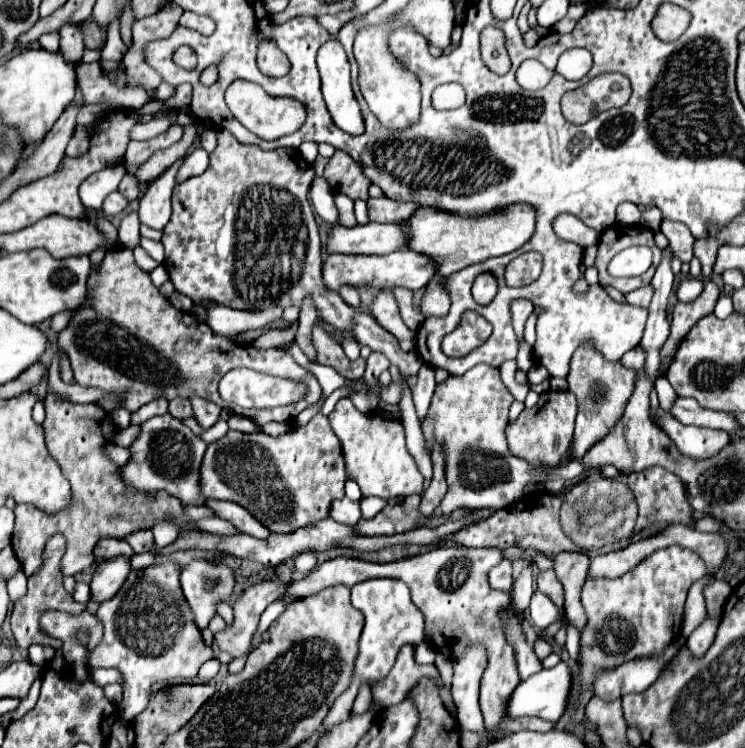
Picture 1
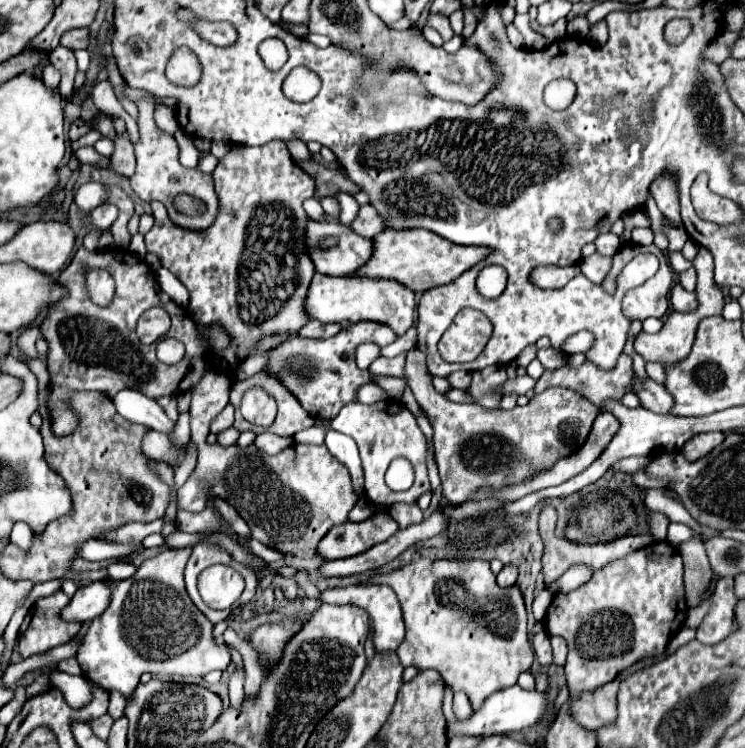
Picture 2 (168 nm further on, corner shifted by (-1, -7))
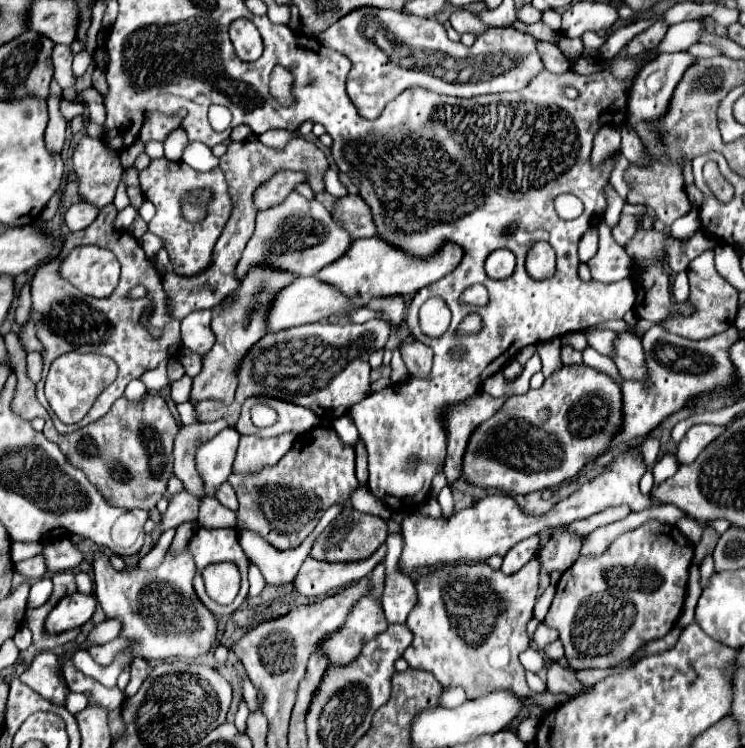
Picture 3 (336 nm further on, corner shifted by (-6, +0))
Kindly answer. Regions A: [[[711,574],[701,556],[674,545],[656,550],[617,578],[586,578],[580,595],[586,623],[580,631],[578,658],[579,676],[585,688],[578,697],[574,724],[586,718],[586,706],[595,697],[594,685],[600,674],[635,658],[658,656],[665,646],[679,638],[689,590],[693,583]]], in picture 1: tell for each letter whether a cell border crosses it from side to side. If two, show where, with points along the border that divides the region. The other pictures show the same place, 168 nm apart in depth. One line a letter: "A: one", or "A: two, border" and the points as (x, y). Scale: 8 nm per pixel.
A: one

